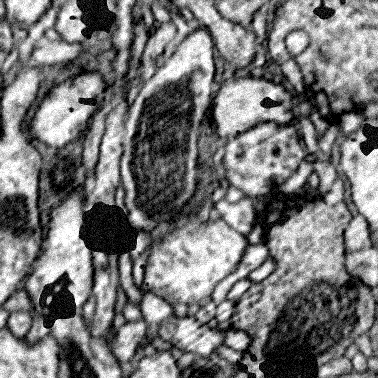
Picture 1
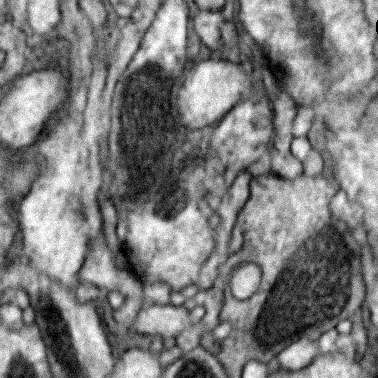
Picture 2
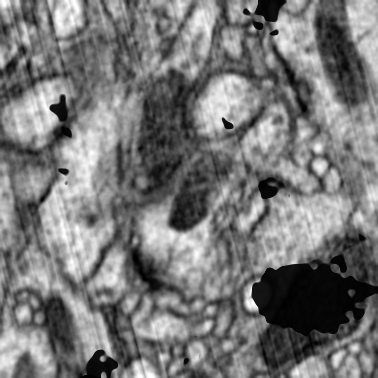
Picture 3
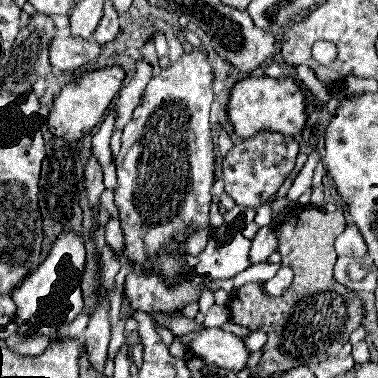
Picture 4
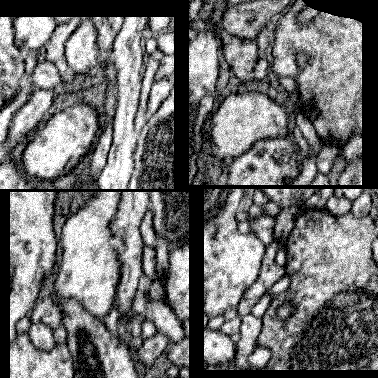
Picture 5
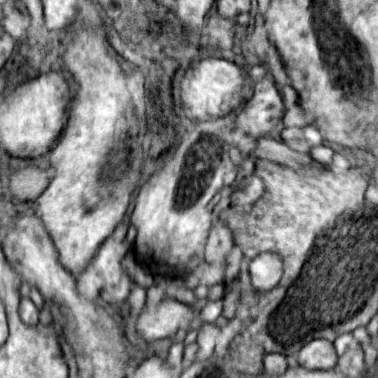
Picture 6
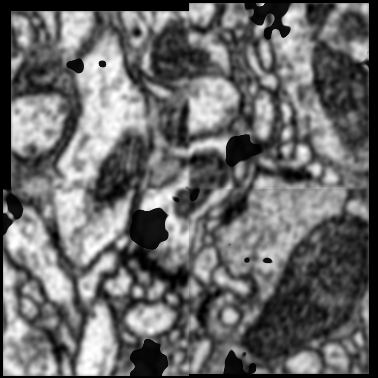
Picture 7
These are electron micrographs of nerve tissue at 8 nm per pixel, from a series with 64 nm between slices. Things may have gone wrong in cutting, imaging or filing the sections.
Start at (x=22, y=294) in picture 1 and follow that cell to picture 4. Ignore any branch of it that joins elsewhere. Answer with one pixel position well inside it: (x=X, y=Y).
(x=6, y=305)

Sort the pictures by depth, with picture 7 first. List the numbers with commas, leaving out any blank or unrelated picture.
7, 6, 3, 2, 5, 1, 4

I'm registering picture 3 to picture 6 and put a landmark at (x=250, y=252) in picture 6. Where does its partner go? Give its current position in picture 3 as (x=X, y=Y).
(x=244, y=275)

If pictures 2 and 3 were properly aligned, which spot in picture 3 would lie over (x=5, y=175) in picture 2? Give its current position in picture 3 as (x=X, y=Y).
(x=23, y=177)

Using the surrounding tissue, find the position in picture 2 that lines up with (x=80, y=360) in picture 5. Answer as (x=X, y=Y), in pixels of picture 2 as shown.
(x=52, y=339)

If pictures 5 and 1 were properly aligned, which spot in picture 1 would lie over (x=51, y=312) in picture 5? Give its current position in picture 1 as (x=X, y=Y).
(x=31, y=298)

